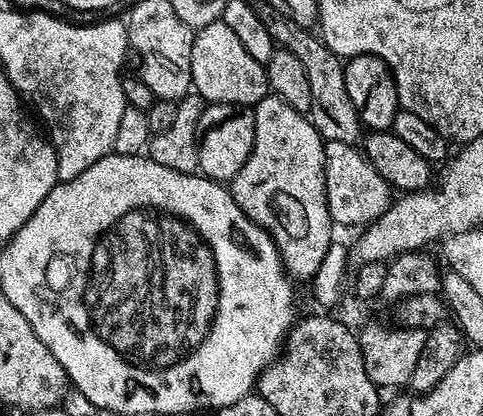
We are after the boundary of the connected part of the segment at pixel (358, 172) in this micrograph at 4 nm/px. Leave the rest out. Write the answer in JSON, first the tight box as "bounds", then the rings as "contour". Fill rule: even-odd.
{"bounds":[325,141,394,228],"contour":[[[330,141],[325,143],[325,186],[330,219],[335,225],[362,228],[378,220],[390,208],[394,198],[386,179],[353,144]]]}

